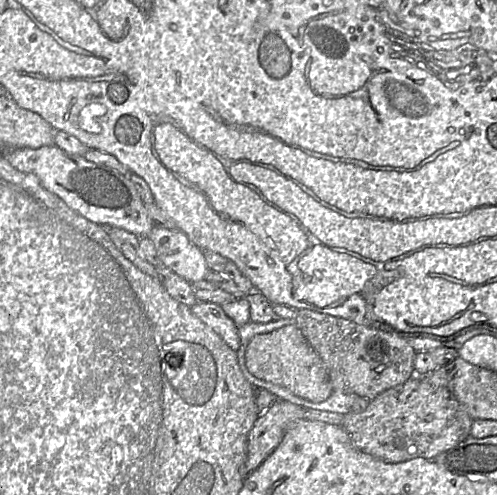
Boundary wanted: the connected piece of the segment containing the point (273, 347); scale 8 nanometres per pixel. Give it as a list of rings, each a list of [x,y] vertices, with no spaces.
[[[294,324],[255,335],[244,348],[244,365],[254,377],[283,386],[314,403],[326,400],[333,393],[323,362]]]

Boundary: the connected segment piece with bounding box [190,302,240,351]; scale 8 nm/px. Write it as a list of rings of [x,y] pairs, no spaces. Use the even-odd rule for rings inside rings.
[[[197,302],[191,311],[211,327],[233,350],[240,348],[239,327],[227,316],[220,304]]]

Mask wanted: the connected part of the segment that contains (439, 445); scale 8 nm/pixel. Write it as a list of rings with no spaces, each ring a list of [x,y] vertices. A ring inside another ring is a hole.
[[[414,375],[403,384],[385,390],[360,413],[349,412],[343,415],[340,426],[350,435],[352,444],[361,452],[388,463],[399,463],[414,458],[434,459],[437,455],[458,445],[470,436],[474,420],[451,392],[434,385],[426,378]]]

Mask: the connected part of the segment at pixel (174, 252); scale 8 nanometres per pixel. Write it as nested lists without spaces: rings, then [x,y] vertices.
[[[153,227],[148,238],[153,242],[162,265],[169,271],[189,282],[206,279],[210,271],[205,252],[194,245],[184,232]]]

